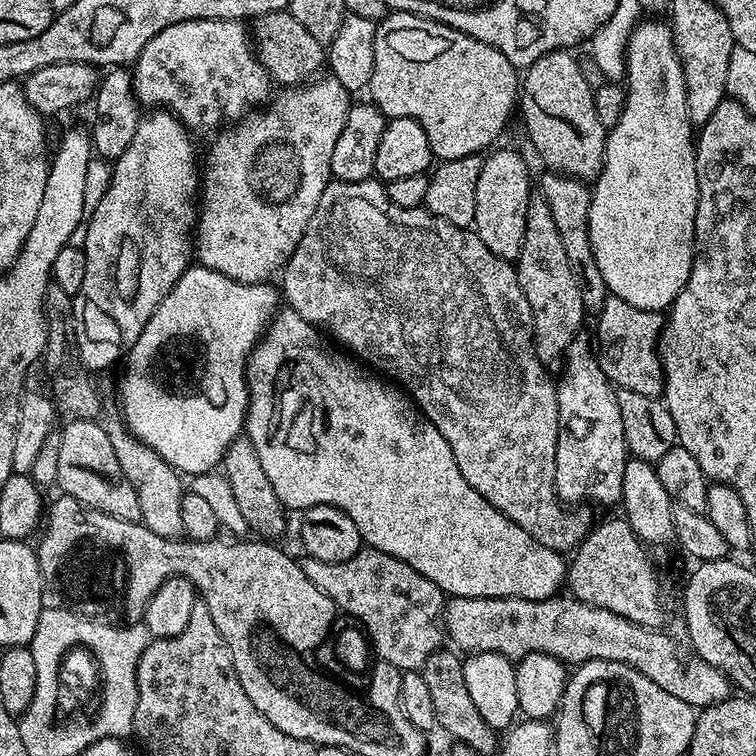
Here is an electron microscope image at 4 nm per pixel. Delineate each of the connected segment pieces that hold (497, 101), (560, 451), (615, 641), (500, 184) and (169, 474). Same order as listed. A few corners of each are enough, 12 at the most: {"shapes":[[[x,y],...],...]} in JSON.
{"shapes":[[[392,10],[366,92],[437,161],[483,153],[518,70],[448,24]],[[589,337],[556,384],[556,494],[619,505],[630,459]],[[568,594],[454,596],[464,654],[622,662],[697,710],[732,681],[667,631]],[[514,149],[484,156],[474,230],[515,262],[534,195]],[[115,403],[104,429],[138,494],[139,523],[167,540],[182,533],[181,473],[141,444]]]}

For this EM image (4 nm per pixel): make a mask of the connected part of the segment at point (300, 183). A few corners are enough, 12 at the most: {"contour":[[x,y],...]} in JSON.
{"contour":[[324,74],[215,137],[194,256],[271,281],[353,103]]}

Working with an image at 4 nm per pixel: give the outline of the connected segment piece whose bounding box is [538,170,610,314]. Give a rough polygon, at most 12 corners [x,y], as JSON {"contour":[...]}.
{"contour":[[551,170],[538,180],[580,282],[584,311],[609,298],[588,229],[591,187]]}

